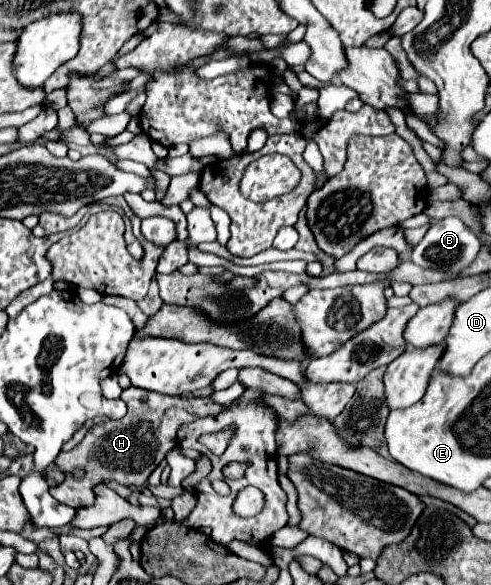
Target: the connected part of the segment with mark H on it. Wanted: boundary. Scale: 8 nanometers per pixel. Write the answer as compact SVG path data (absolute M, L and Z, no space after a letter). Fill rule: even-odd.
M133 386L121 392L121 400L127 404L127 414L121 420L95 424L73 450L61 452L55 458L55 466L65 474L65 480L61 482L61 486L51 488L51 496L61 504L71 508L91 506L95 502L93 488L111 480L119 482L121 486L143 486L159 464L159 438L177 438L181 424L193 422L203 416L217 416L221 410L227 410L235 404L217 404L213 402L213 398L179 398L153 394ZM77 468L85 470L81 478L75 478L71 474Z

